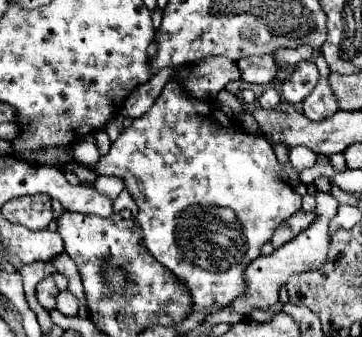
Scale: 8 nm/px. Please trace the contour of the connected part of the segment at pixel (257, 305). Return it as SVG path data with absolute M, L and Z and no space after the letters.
M316 190L317 197L317 217L315 221L301 231L295 239L291 239L289 243L281 245L279 249L275 249L271 255L267 257L257 257L257 261L253 261L247 271L245 271L245 281L247 281L247 291L243 295L239 295L231 307L237 313L249 315L253 309L265 309L269 305L277 303L277 291L281 285L287 283L287 279L295 273L303 273L303 271L311 271L311 269L319 269L325 261L327 261L327 251L329 251L329 221L333 219L333 215L337 215L337 201L335 197L331 197L329 193L322 193Z

